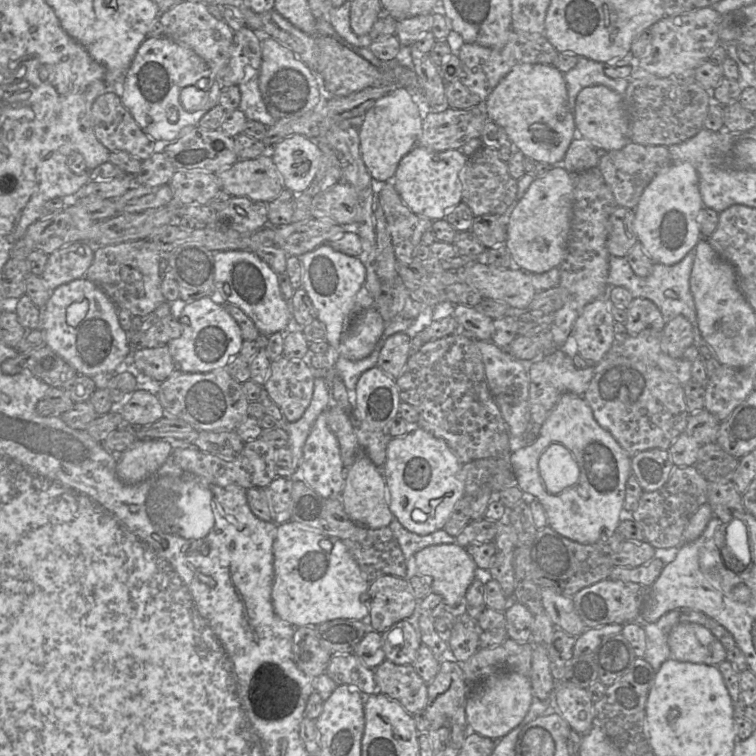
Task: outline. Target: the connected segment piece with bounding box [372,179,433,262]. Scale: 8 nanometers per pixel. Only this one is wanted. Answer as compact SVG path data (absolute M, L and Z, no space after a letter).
M372 179L372 189L378 194L383 208L396 259L411 262L413 250L420 244L423 234L431 230L433 221L414 214L407 207L396 191L393 179L387 182Z

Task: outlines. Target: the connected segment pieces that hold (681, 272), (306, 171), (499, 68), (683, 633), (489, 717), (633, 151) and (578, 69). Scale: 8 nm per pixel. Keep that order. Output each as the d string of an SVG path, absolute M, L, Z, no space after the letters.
M695 248L691 250L681 261L674 265L654 263L652 273L647 277L637 276L631 269L626 257L610 256L609 273L607 283L609 287L622 286L630 291L633 298L646 298L651 300L660 310L666 322L677 315L683 315L692 324L694 332L693 346L706 343L701 336L696 308L692 293L690 291L690 277L695 259Z
M301 134L279 141L269 148L267 154L272 157L284 188L294 194L310 186L319 170L322 156L317 143Z
M512 29L507 43L500 49L484 47L476 43L464 43L458 52L458 56L461 62L460 81L472 93L478 95L482 102L485 102L493 89L513 69L514 66L524 63L552 65L558 57L558 51L547 40L544 34L530 34L518 32Z
M679 622L668 637L671 657L681 662L718 665L727 659L727 650L704 625Z
M499 670L488 675L477 687L471 688L466 700L465 715L470 730L499 740L526 716L533 693L529 677L513 670Z
M629 142L620 150L606 151L599 160L597 169L612 191L618 207L635 209L649 183L671 165L669 149L662 145L641 145Z
M578 57L574 68L564 74L567 85L569 110L574 115L576 98L585 87L604 85L620 95L624 95L629 85L627 78L612 79L604 73L604 63L585 57Z

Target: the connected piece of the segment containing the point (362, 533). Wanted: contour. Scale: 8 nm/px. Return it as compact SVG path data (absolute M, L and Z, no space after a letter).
M356 525L356 531L343 543L369 583L382 575L406 577L405 558L388 526L371 529Z

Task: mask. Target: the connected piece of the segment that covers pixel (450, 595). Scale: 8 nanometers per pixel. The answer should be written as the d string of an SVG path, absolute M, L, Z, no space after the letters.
M457 543L430 545L414 557L418 574L432 578L432 593L440 595L449 607L464 601L477 568L465 547Z

